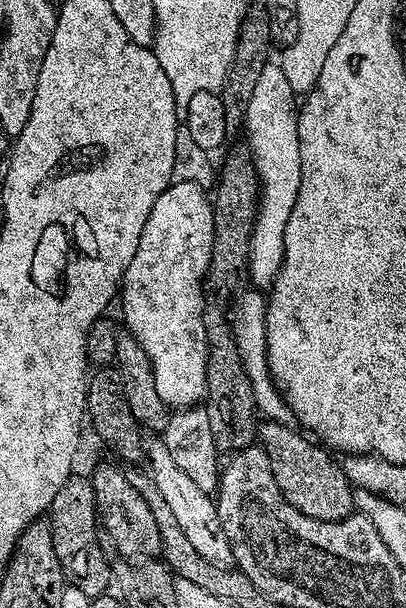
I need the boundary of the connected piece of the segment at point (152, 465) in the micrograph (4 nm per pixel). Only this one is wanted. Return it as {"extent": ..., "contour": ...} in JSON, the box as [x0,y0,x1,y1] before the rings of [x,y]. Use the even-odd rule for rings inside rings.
{"extent":[144,435,233,567],"contour":[[[152,435],[145,440],[144,455],[146,469],[152,482],[158,487],[159,493],[166,498],[166,504],[172,508],[173,514],[178,519],[178,527],[182,527],[182,535],[186,535],[186,539],[194,547],[194,551],[198,551],[198,555],[202,555],[202,559],[206,559],[210,563],[225,567],[231,566],[233,559],[230,539],[226,539],[222,519],[218,519],[213,494],[202,491],[198,487],[198,483],[193,483],[179,469],[178,463],[174,463],[174,459],[170,459],[170,451],[166,451],[166,443],[159,436]]]}

